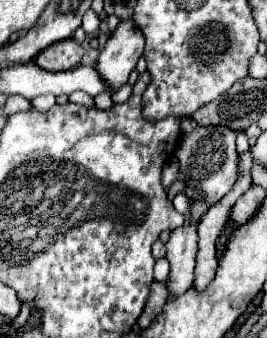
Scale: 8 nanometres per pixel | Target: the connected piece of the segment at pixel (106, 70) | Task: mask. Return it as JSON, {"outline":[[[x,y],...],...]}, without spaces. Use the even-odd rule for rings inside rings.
{"outline":[[[121,21],[117,31],[111,33],[95,65],[97,73],[107,85],[109,95],[117,93],[127,83],[129,73],[143,55],[143,47],[145,39],[141,33],[137,33],[137,29],[133,29],[133,21]]]}

